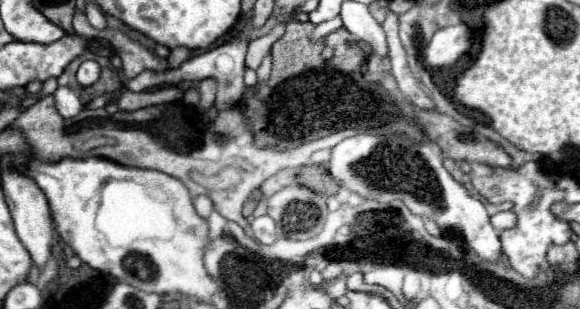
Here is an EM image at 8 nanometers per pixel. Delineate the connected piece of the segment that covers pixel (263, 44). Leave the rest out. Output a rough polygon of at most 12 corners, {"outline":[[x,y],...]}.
{"outline":[[285,22],[267,36],[249,42],[247,66],[259,68],[271,44],[283,36]]}

